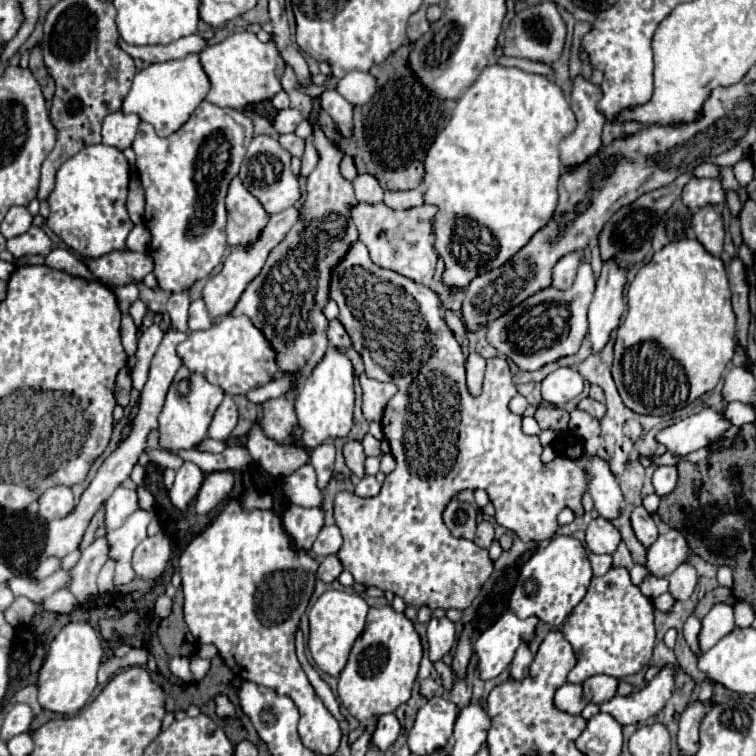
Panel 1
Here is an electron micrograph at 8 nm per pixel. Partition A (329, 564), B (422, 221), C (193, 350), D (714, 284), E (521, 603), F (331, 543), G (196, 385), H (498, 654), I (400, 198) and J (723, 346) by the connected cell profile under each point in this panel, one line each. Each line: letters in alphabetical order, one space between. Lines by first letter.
A
B
C
D J
E
F
G
H
I

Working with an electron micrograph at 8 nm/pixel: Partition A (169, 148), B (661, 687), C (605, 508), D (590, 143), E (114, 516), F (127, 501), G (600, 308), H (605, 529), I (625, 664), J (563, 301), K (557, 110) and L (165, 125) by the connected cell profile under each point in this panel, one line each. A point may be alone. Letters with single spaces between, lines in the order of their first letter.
A
B
C
D
E F
G
H
I
J
K
L

